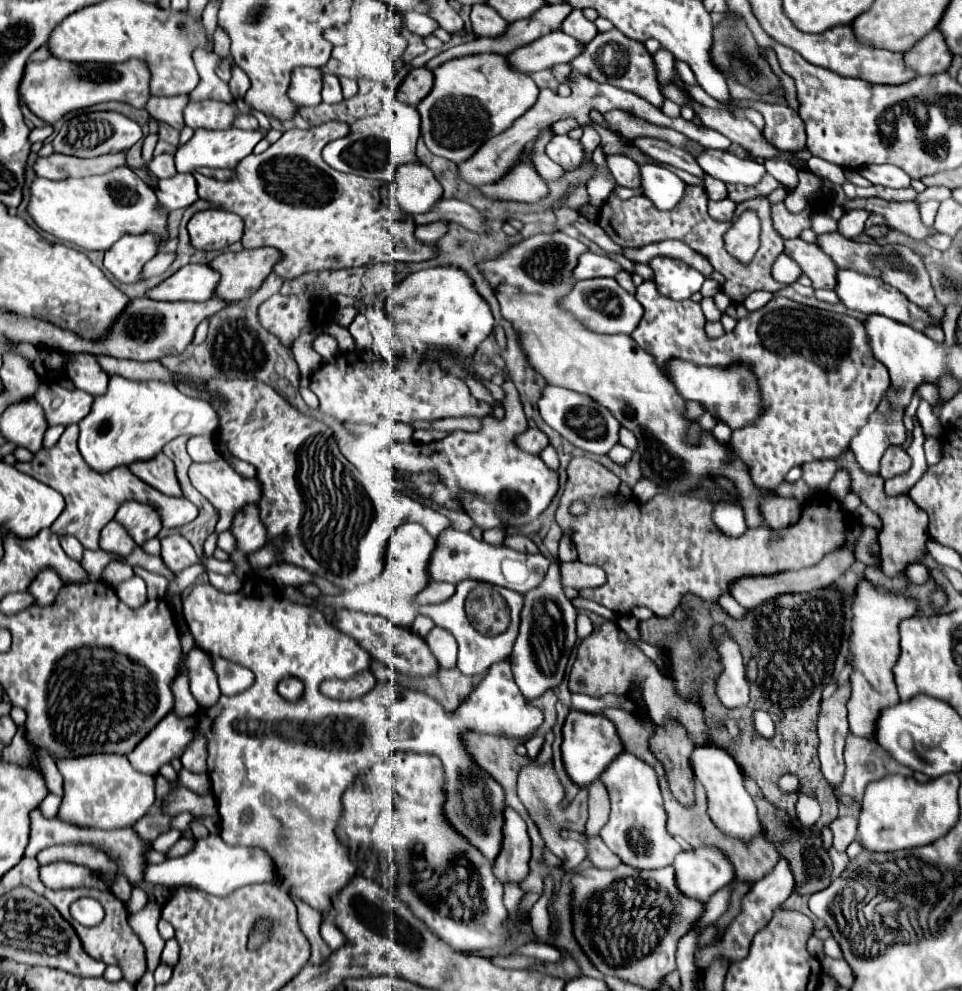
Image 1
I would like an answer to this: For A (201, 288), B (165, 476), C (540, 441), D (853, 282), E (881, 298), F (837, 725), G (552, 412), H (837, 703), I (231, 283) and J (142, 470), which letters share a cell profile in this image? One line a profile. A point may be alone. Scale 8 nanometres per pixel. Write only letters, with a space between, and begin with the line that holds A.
A
B J
C
D E
F H
G
I

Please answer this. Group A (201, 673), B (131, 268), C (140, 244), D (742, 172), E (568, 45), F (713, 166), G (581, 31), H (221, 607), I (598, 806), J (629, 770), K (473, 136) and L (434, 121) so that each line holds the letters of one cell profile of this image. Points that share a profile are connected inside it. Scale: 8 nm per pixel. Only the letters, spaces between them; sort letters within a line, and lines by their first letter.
A
B C
D F
E
G
H
I
J
K L

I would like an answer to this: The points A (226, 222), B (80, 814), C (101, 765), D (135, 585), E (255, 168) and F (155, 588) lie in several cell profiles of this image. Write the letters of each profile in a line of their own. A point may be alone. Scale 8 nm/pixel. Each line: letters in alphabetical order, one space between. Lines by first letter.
A
B C
D
E
F

